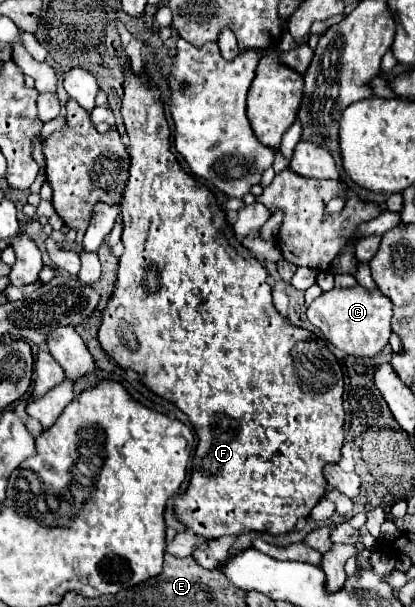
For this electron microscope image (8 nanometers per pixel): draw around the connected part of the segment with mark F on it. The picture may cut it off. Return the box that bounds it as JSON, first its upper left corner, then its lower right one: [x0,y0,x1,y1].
[98,68,344,540]

